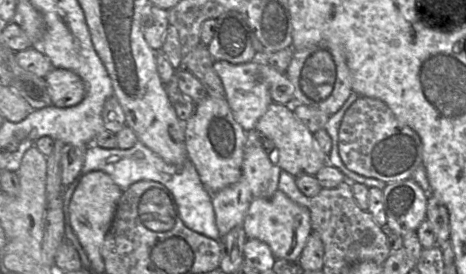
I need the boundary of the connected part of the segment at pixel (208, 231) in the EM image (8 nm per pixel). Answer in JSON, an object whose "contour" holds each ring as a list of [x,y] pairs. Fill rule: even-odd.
{"contour":[[[137,141],[130,149],[120,149],[118,147],[110,149],[110,156],[108,158],[98,168],[100,171],[107,173],[120,187],[122,192],[140,180],[152,180],[162,183],[173,195],[178,207],[180,219],[184,225],[195,232],[219,241],[220,234],[215,222],[212,194],[203,185],[195,167],[189,160],[182,164],[169,164],[141,141]],[[111,156],[118,156],[121,160],[122,158],[123,160],[128,158],[131,162],[120,163],[119,159],[116,162],[108,162],[108,158]]]}

